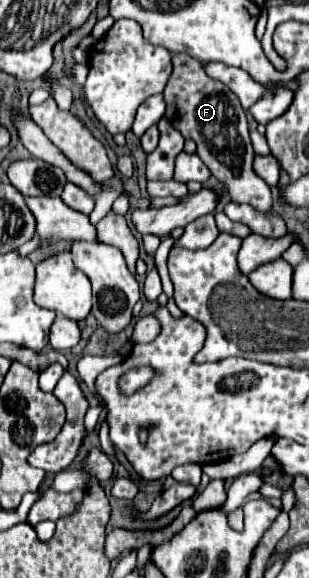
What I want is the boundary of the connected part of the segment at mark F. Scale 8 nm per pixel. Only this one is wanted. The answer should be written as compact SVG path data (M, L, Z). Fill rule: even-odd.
M176 54L172 64L174 72L164 90L166 120L184 138L192 138L196 142L196 154L210 168L212 176L216 176L226 186L230 200L250 204L260 212L268 212L272 206L272 194L266 182L254 174L252 162L256 154L248 136L246 112L238 98L230 92L228 86L222 86L222 82L210 78L204 72L200 60L188 54Z

